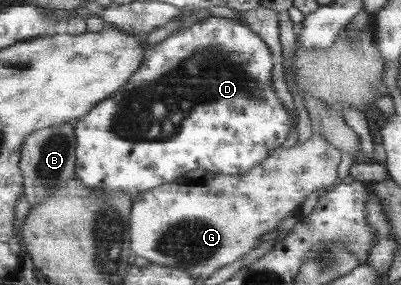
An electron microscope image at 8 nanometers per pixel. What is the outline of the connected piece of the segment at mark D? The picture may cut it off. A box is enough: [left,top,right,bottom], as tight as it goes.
[74,17,296,202]

